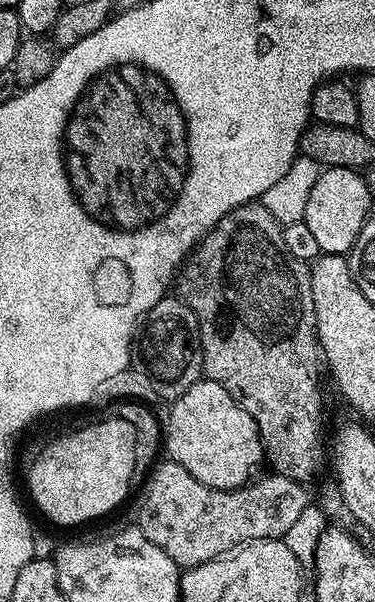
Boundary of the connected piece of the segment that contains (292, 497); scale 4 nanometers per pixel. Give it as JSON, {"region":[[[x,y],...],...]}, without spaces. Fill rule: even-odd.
{"region":[[[161,461],[150,469],[137,499],[136,494],[132,499],[133,518],[137,521],[134,522],[136,529],[141,530],[151,544],[163,548],[181,568],[210,562],[246,542],[284,539],[291,524],[311,505],[302,483],[276,472],[269,472],[266,478],[254,477],[240,490],[216,490],[199,484],[199,480],[177,462]]]}

